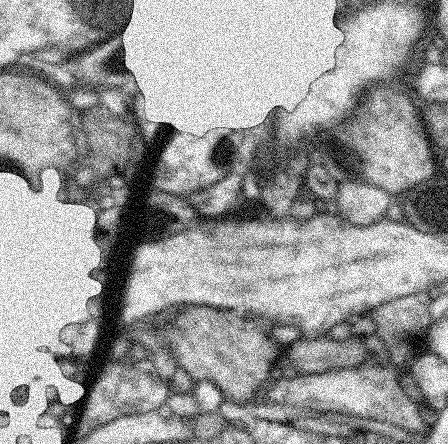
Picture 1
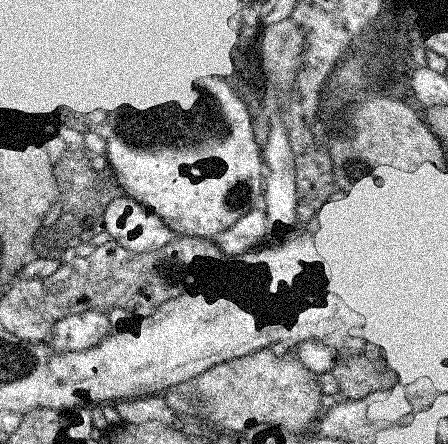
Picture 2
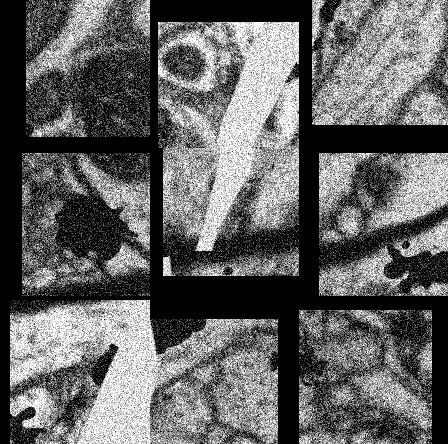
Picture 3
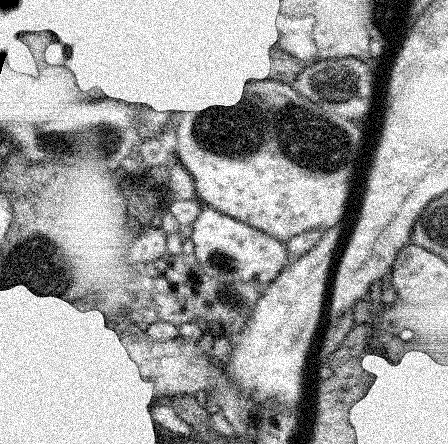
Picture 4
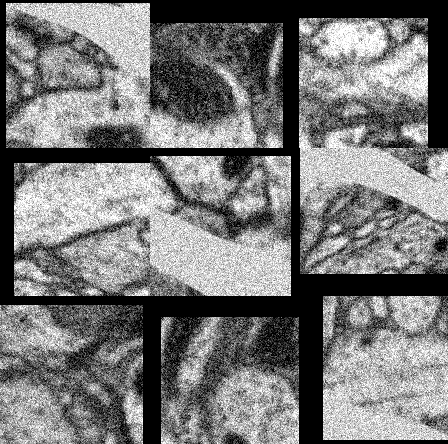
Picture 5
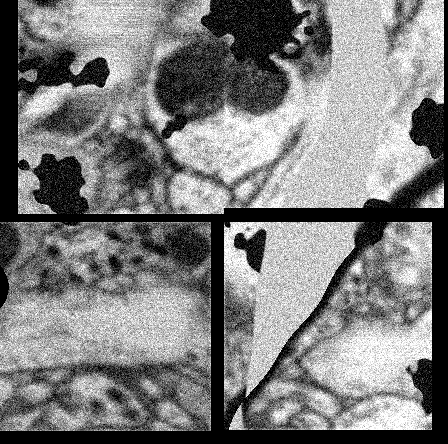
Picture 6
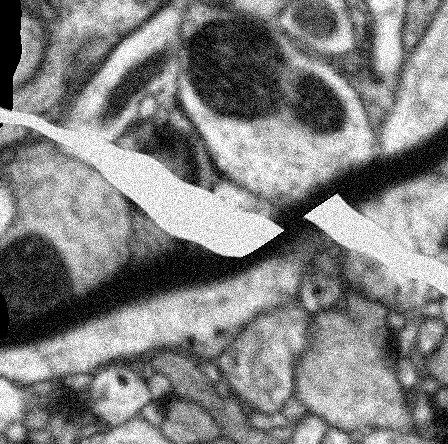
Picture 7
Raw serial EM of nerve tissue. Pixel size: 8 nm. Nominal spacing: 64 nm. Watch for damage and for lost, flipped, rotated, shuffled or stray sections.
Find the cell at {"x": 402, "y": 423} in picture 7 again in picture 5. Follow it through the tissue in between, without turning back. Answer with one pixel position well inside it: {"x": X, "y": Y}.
{"x": 115, "y": 260}

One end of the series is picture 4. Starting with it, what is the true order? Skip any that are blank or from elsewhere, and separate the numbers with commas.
4, 6, 7, 3, 1, 2, 5

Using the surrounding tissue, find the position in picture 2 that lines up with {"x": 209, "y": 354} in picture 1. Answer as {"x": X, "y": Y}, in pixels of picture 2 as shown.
{"x": 249, "y": 404}

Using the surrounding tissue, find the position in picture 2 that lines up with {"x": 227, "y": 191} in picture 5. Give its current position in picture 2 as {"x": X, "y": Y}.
{"x": 226, "y": 229}

